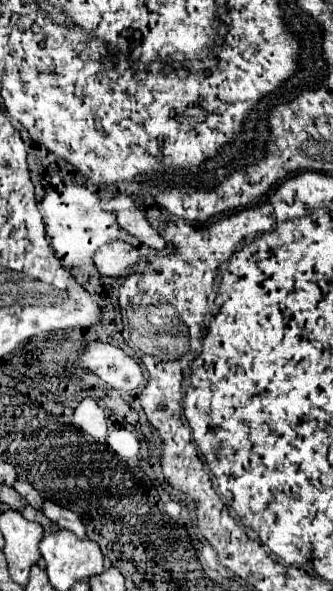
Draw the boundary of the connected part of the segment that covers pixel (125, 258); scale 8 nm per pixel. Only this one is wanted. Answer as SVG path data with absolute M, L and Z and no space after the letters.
M121 240L105 244L93 256L97 270L103 276L111 276L111 278L123 276L127 268L133 268L137 264L137 260L139 260L139 250L131 248L127 242L121 242Z

